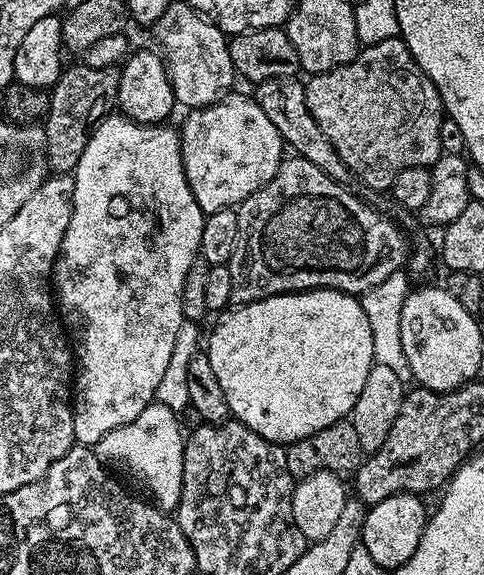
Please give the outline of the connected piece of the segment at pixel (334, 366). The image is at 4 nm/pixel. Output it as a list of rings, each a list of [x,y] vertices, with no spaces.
[[[312,288],[309,292],[287,292],[284,296],[270,296],[257,302],[249,302],[238,306],[231,306],[218,317],[211,337],[206,337],[205,351],[213,371],[217,374],[217,382],[221,382],[221,390],[225,394],[225,402],[229,402],[231,416],[239,423],[249,426],[261,438],[274,444],[288,445],[301,438],[309,438],[317,434],[317,430],[325,430],[325,426],[333,426],[333,422],[348,419],[365,387],[365,378],[369,378],[369,370],[375,363],[373,354],[373,330],[369,330],[369,318],[365,318],[362,303],[352,293],[338,292],[332,288]]]

